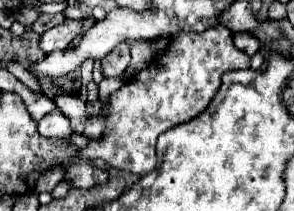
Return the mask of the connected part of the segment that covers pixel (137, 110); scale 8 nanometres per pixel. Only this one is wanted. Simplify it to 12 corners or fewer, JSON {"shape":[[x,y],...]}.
{"shape":[[231,30],[175,34],[109,98],[83,156],[145,176],[165,130],[199,116],[225,70]]}

